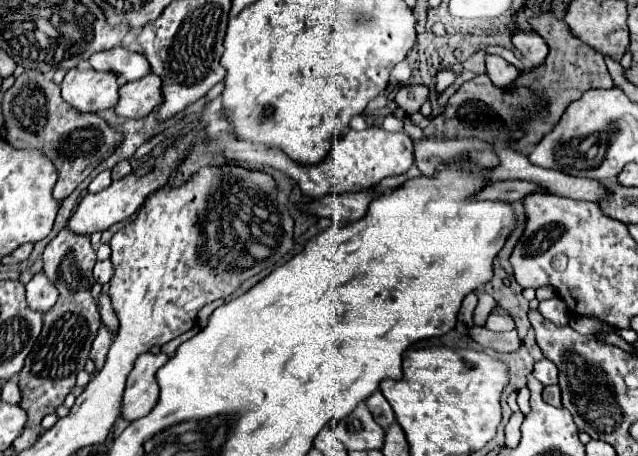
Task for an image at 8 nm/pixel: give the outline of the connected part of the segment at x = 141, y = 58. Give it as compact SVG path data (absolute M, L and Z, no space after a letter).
M113 47L103 53L93 53L89 63L93 69L115 73L125 81L137 81L149 73L149 63L145 55L127 51L123 47Z

